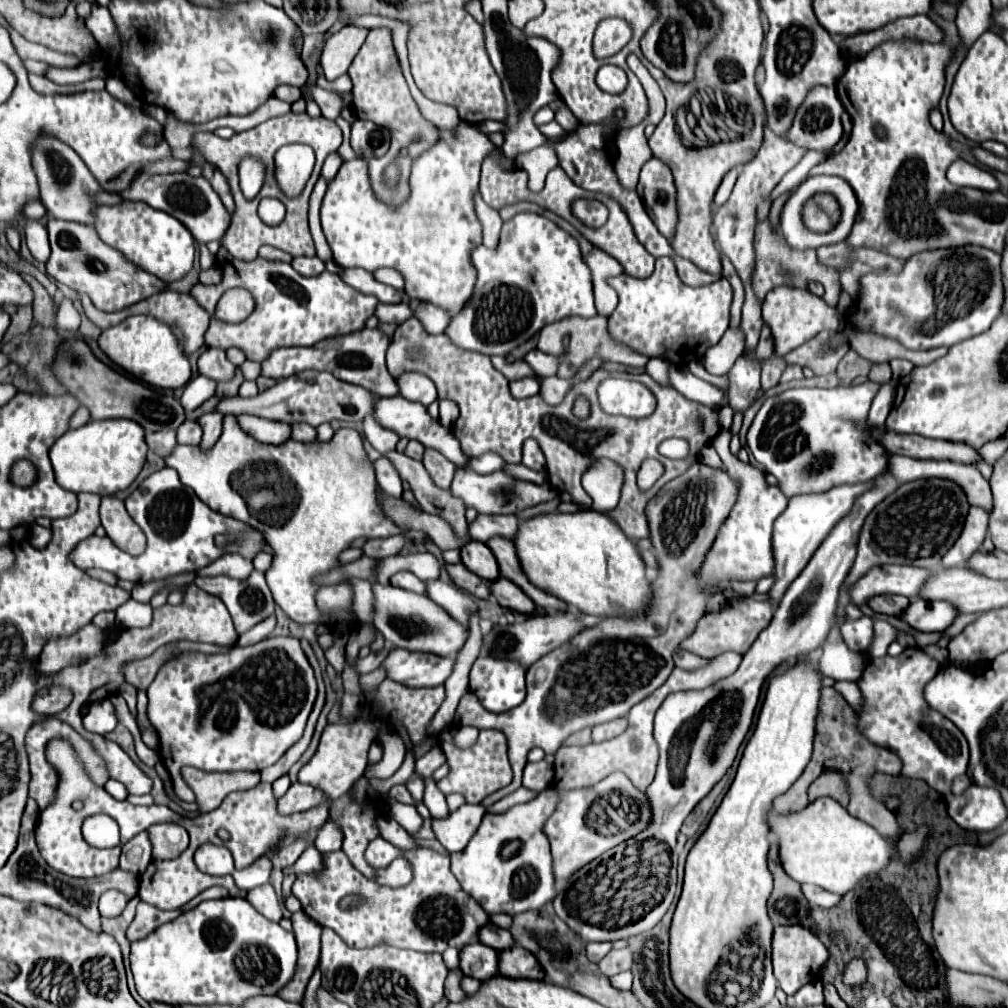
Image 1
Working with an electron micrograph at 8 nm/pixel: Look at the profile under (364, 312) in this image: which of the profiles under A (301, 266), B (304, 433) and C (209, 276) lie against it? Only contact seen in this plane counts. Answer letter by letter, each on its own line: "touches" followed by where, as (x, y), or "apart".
A: touches (302, 274)
B: apart
C: touches (214, 283)

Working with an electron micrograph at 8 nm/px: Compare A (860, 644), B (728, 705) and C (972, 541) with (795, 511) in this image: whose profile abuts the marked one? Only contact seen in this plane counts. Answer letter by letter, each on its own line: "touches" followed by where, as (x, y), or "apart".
A: apart
B: touches (824, 540)
C: apart

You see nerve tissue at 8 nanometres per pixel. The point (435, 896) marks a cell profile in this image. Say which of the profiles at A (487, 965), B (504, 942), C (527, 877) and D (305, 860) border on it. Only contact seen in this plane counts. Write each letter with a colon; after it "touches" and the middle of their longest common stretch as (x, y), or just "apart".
A: touches (467, 944)
B: touches (479, 929)
C: touches (462, 888)
D: touches (315, 874)

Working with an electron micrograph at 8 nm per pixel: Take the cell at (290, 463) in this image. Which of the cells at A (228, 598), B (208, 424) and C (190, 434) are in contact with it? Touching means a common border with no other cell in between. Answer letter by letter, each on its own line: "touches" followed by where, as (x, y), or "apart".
A: touches (269, 589)
B: touches (217, 439)
C: touches (187, 444)

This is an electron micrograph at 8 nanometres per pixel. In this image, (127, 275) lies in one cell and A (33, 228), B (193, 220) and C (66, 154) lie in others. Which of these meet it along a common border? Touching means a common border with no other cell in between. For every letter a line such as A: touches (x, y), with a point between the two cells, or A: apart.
A: touches (48, 242)
B: apart
C: touches (69, 220)

